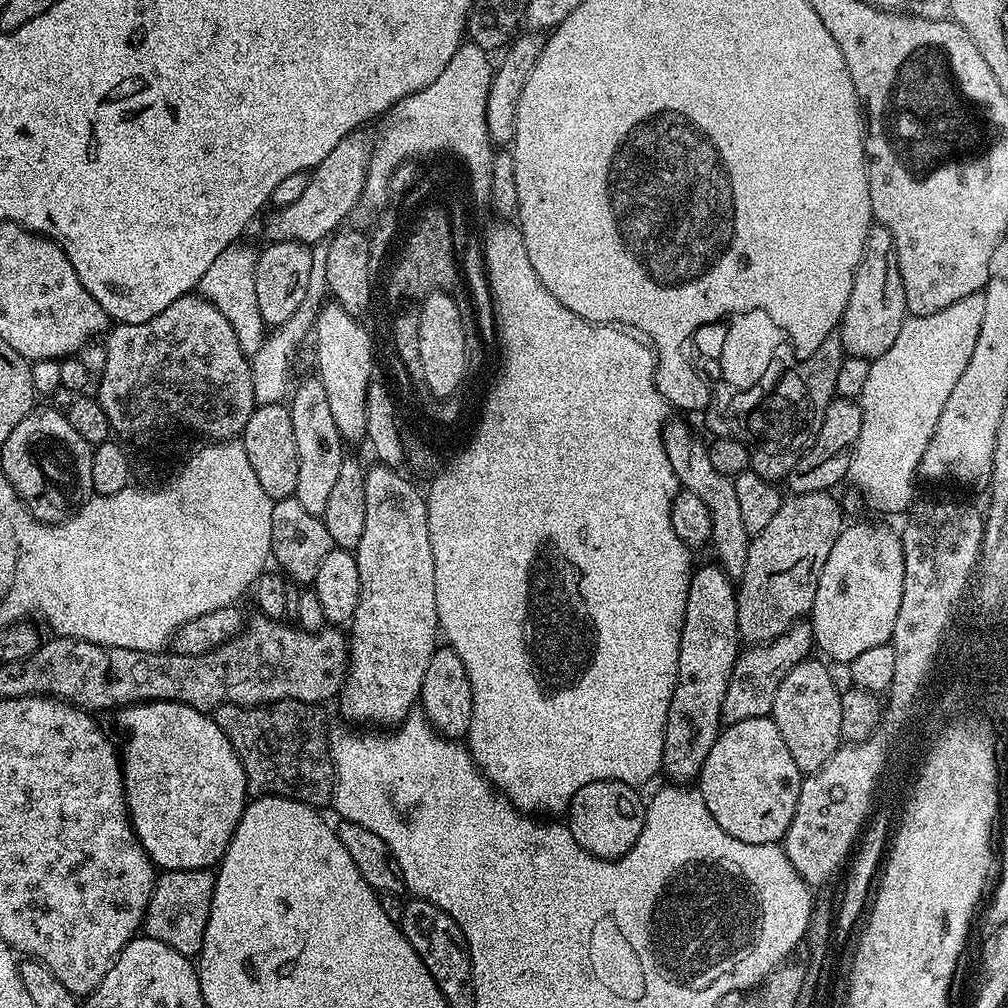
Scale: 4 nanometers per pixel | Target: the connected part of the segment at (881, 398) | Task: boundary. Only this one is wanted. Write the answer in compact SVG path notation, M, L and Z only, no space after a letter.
M983 291L958 298L946 310L925 316L909 315L898 338L886 354L870 363L870 374L858 401L862 410L862 430L852 450L847 479L868 500L908 500L912 479L920 472L928 437L936 429L937 413L928 412L928 380L932 383L933 405L946 402L954 382L978 342L982 314L986 311Z

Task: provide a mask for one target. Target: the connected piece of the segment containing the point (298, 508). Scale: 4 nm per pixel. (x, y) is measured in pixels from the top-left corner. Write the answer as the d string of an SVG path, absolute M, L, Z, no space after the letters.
M296 495L287 496L272 505L270 538L272 539L271 559L275 567L297 586L315 585L318 566L334 546L330 538L330 530L326 530L323 519L309 514L302 507L302 502L298 502Z

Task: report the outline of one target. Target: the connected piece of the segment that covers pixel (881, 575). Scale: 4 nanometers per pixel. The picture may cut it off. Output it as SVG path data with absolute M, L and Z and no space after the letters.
M850 524L841 527L826 557L810 613L815 647L821 648L829 661L847 664L858 654L893 639L904 577L899 531L891 532L880 524Z

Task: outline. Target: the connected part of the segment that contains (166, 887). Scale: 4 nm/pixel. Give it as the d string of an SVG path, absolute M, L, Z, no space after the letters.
M209 869L161 871L156 877L156 885L148 903L142 925L143 935L152 936L158 942L178 950L178 954L189 958L199 957L202 938L206 934L206 922L210 918L210 902L214 898L215 875Z

